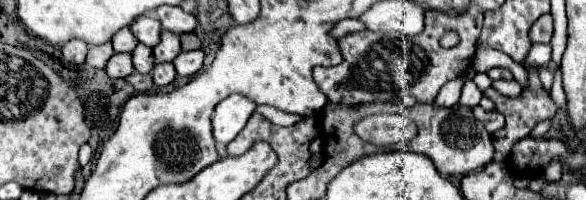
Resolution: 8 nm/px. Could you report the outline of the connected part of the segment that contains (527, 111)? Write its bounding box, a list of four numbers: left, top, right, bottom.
[484,66,558,162]

